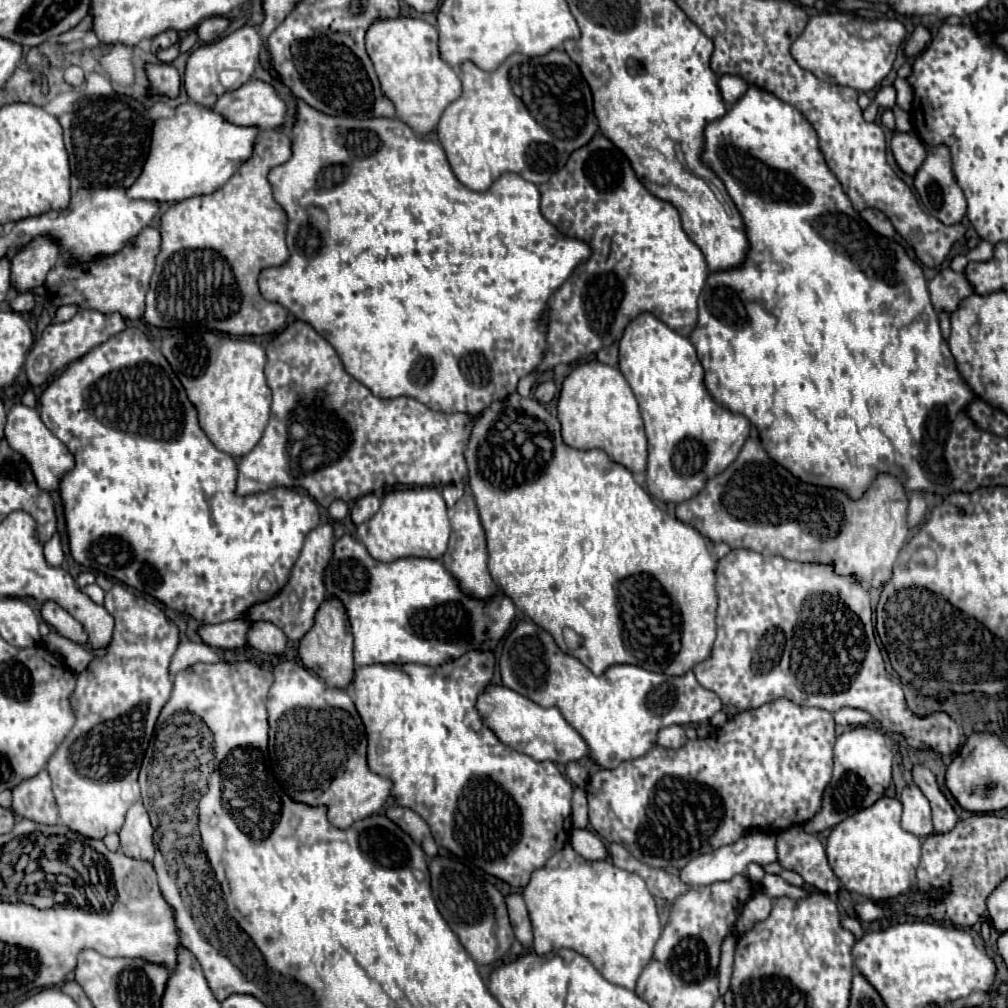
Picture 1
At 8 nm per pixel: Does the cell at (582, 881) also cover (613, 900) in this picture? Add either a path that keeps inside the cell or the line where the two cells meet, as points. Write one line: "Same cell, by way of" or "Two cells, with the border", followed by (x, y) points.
Same cell, by way of (598, 891)

